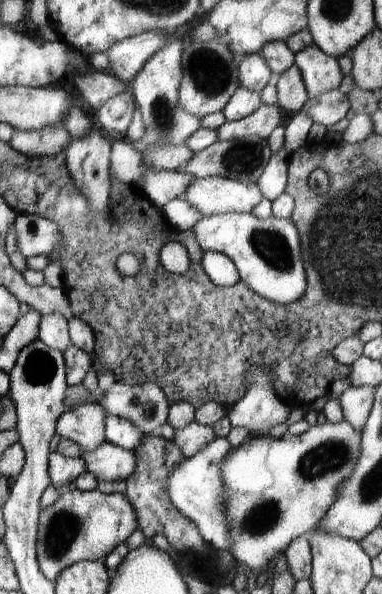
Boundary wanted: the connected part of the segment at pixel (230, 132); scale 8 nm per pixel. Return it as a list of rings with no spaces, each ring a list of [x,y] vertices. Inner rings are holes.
[[[265,105],[262,106],[251,115],[248,115],[246,118],[237,120],[237,121],[226,121],[217,131],[217,140],[230,140],[230,139],[240,139],[251,137],[252,135],[257,136],[258,138],[267,140],[269,135],[277,127],[281,125],[281,114],[278,106],[275,105]]]

